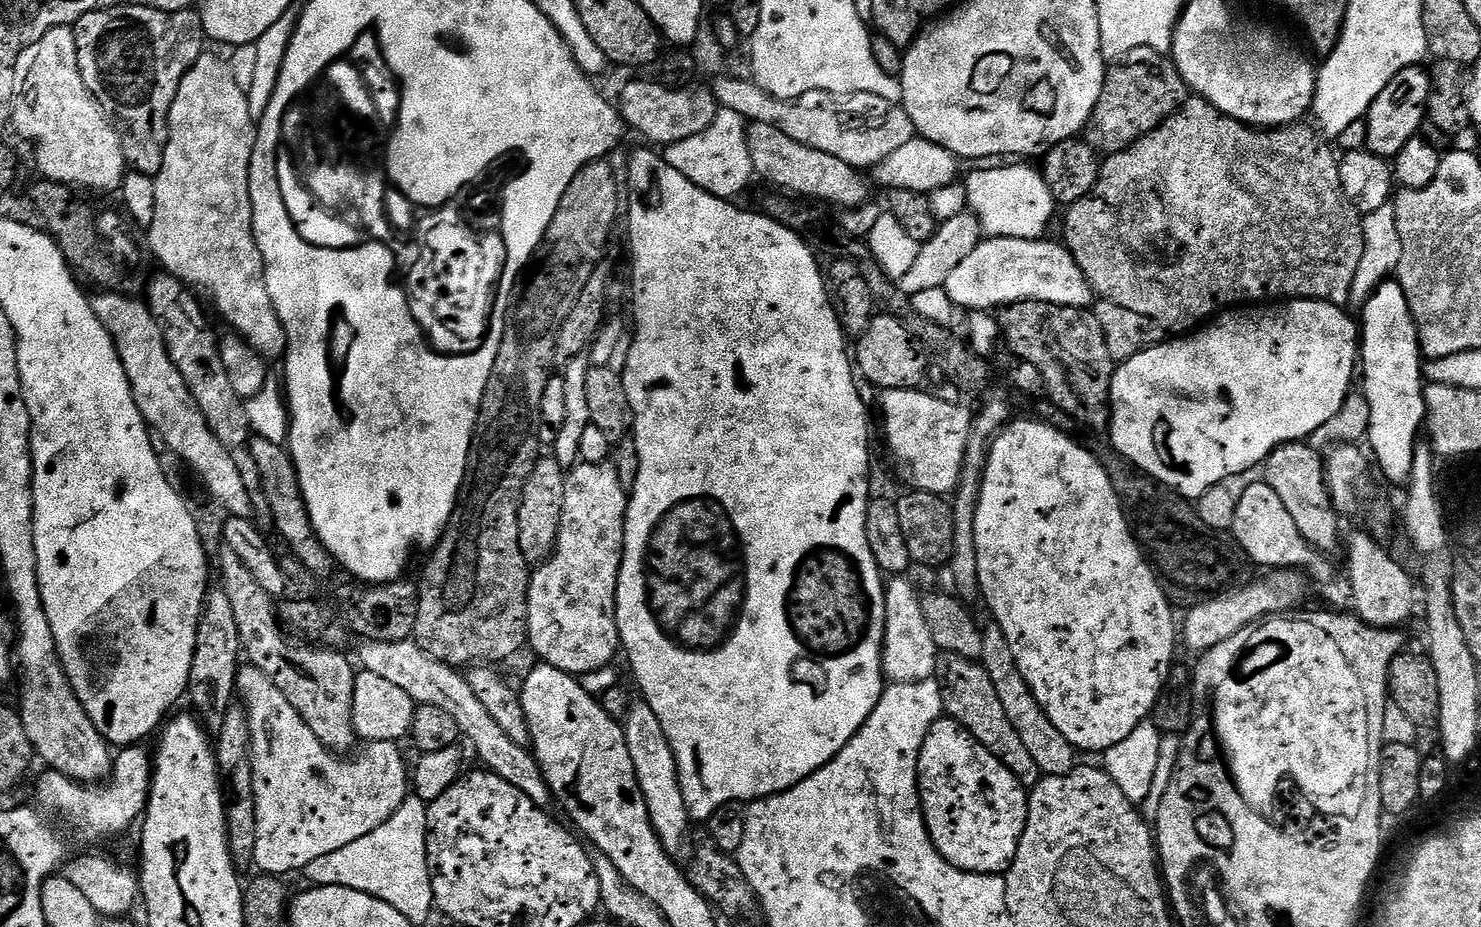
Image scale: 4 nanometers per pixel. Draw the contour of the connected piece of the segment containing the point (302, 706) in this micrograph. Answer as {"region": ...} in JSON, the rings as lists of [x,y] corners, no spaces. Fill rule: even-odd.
{"region":[[[227,546],[221,547],[220,572],[224,575],[222,587],[230,598],[230,610],[234,610],[234,622],[238,625],[242,652],[247,663],[260,672],[265,672],[270,682],[274,682],[274,686],[278,686],[278,690],[286,694],[286,702],[290,702],[290,706],[298,710],[302,722],[306,722],[306,726],[314,730],[322,746],[337,754],[351,753],[358,744],[352,725],[357,669],[352,668],[351,662],[335,647],[317,646],[303,639],[291,640],[278,619],[274,597],[258,586],[242,559]]]}

